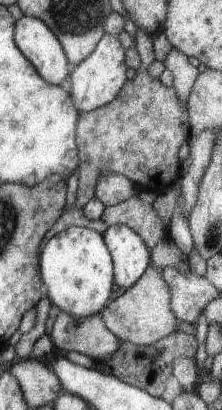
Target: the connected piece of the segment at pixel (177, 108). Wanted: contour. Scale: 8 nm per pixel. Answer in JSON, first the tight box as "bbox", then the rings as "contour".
{"bbox":[75,30,191,207],"contour":[[[144,30],[136,34],[136,50],[140,56],[140,68],[136,70],[136,78],[128,80],[115,100],[101,108],[90,112],[83,111],[77,124],[78,150],[80,164],[78,168],[78,197],[75,206],[83,207],[95,197],[96,184],[104,174],[120,174],[126,176],[132,183],[151,188],[162,182],[160,188],[170,188],[182,174],[182,160],[178,158],[178,150],[184,142],[191,139],[191,124],[188,106],[176,94],[173,86],[165,86],[159,78],[152,78],[148,66],[155,62],[154,39]]]}

